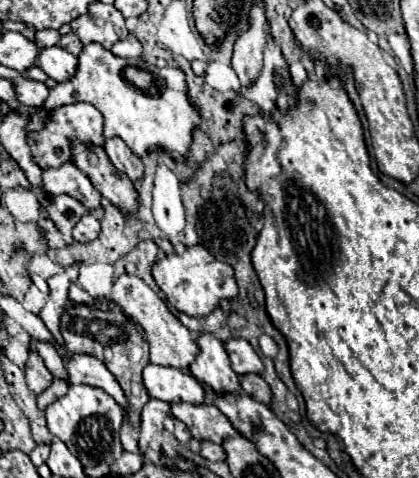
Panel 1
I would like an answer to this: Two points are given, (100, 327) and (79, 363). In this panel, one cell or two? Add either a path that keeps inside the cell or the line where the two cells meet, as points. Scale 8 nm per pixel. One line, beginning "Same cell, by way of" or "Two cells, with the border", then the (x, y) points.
Two cells, with the border (71, 354), (91, 354), (102, 360), (106, 364), (106, 368), (116, 377), (117, 383), (121, 386), (121, 391), (124, 391), (126, 407)

